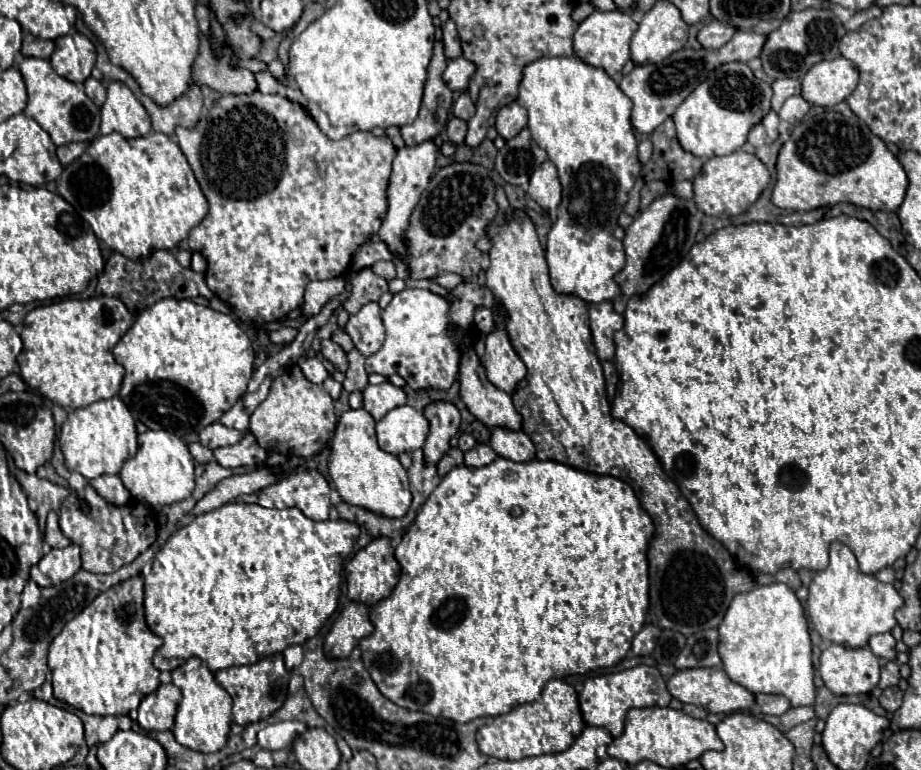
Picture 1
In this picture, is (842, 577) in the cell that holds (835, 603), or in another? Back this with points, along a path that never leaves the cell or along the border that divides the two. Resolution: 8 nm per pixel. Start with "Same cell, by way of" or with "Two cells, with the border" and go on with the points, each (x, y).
Same cell, by way of (834, 593)

